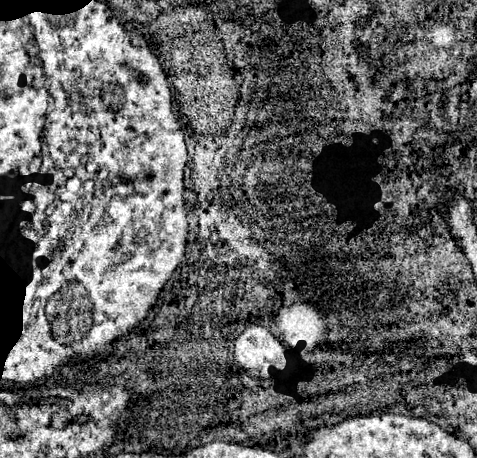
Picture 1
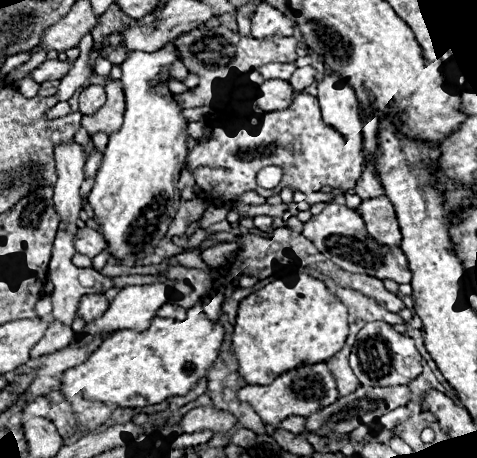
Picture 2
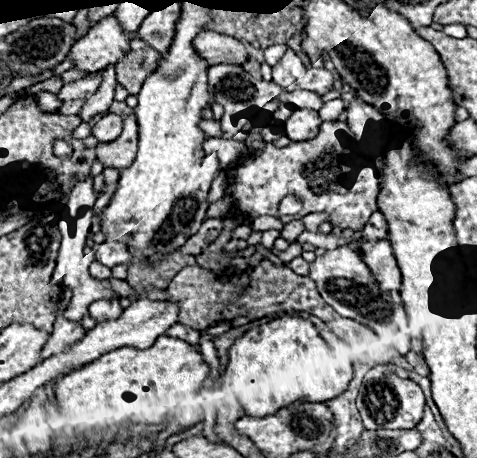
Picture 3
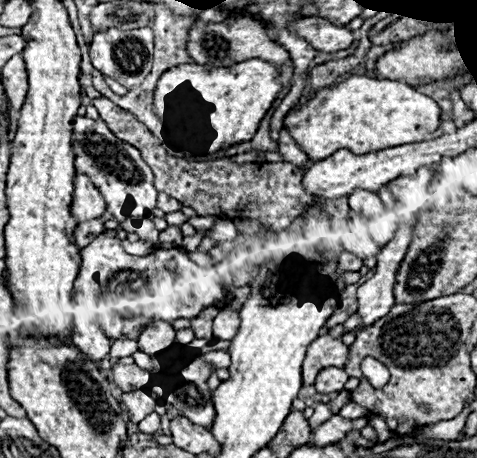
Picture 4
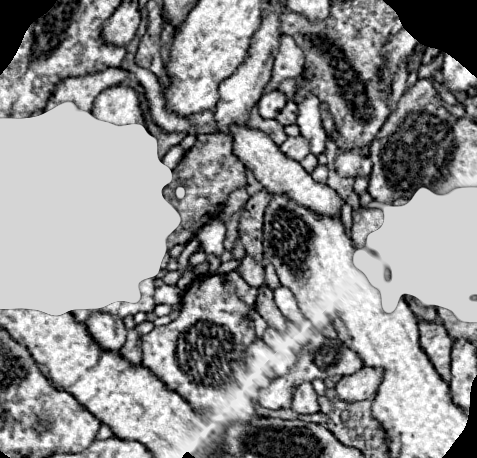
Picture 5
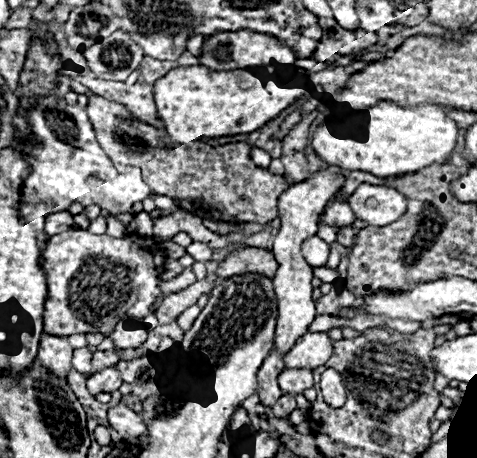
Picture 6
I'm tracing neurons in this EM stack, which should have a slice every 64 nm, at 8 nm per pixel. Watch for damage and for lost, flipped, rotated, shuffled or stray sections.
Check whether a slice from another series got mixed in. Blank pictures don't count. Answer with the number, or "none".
1

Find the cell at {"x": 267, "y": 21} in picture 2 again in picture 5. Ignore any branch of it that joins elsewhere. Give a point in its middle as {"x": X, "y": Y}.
{"x": 306, "y": 400}

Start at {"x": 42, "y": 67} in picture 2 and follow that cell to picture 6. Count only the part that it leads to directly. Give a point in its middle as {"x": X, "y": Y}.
{"x": 262, "y": 446}

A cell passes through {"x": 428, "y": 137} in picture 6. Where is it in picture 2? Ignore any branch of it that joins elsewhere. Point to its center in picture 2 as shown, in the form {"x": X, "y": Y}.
{"x": 149, "y": 361}

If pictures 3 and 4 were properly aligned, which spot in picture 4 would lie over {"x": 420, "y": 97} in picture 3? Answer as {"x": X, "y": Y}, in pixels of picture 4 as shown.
{"x": 32, "y": 344}

